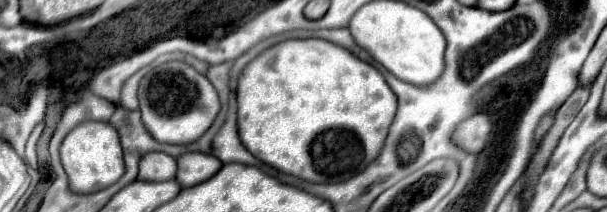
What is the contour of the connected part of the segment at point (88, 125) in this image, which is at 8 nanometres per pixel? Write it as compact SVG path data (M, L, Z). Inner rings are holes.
M85 121L77 125L61 145L61 163L69 175L69 189L73 193L95 193L117 183L117 177L125 173L123 149L113 125L103 121Z

